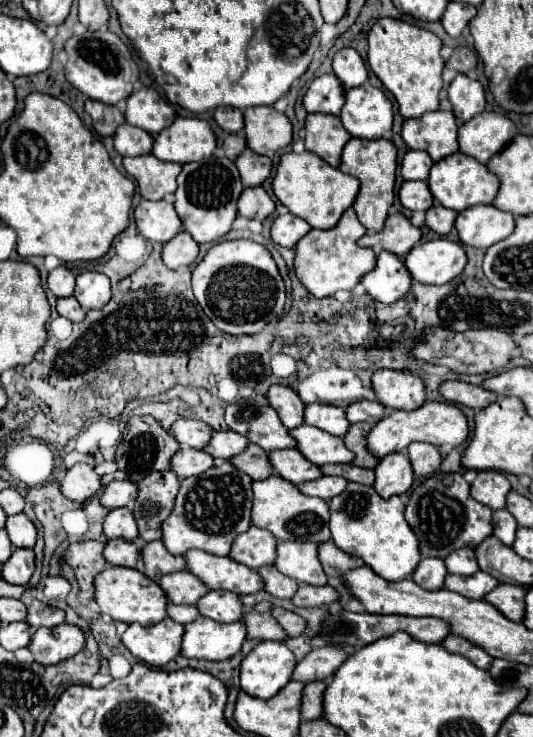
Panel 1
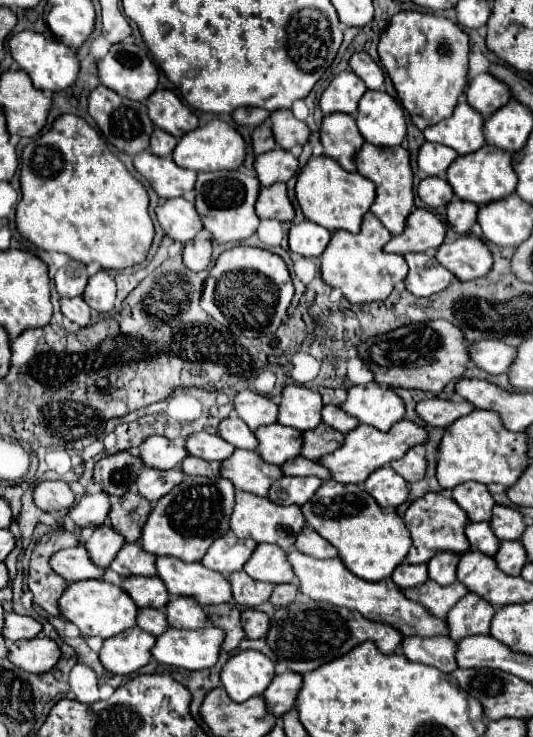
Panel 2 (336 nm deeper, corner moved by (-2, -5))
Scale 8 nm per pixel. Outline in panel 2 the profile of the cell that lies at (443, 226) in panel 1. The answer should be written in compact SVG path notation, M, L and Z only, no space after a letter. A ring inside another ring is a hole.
M452 198L446 206L446 222L454 232L468 234L476 224L476 210L478 206L468 206L468 202L456 202L456 198Z

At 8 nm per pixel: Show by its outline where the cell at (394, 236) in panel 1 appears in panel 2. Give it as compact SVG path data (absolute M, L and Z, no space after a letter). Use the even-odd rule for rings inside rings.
M416 208L406 218L406 228L400 236L394 236L384 252L406 254L406 252L432 252L446 236L446 226L426 208Z

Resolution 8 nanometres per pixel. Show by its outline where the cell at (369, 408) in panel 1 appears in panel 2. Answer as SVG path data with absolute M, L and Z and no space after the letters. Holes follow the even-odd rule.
M324 406L324 410L322 410L322 422L328 424L328 426L332 426L334 430L344 432L344 434L348 434L350 430L354 430L360 424L354 416L346 414L340 406Z

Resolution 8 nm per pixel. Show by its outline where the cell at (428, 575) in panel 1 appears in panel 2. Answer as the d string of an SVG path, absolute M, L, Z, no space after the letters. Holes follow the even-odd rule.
M400 564L394 570L392 580L402 590L408 590L408 588L418 586L418 584L422 584L422 582L428 580L428 568L426 568L426 564Z

